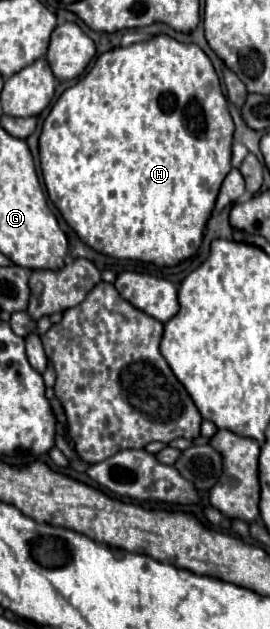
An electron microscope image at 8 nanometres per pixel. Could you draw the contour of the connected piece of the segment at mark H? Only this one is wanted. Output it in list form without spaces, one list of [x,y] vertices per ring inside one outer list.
[[[154,36],[148,42],[138,42],[132,46],[120,46],[114,50],[104,52],[92,70],[72,88],[68,88],[52,106],[42,134],[40,134],[40,168],[44,176],[44,184],[48,190],[50,200],[60,210],[68,226],[78,234],[78,238],[90,246],[92,250],[118,258],[118,260],[140,260],[150,262],[154,266],[176,266],[190,256],[196,254],[202,234],[206,228],[206,222],[212,214],[218,190],[226,178],[226,174],[232,170],[230,158],[232,158],[232,134],[234,134],[234,122],[230,118],[228,122],[228,102],[222,94],[218,74],[214,70],[212,76],[212,62],[210,58],[196,46],[196,44],[182,44],[170,36]]]

